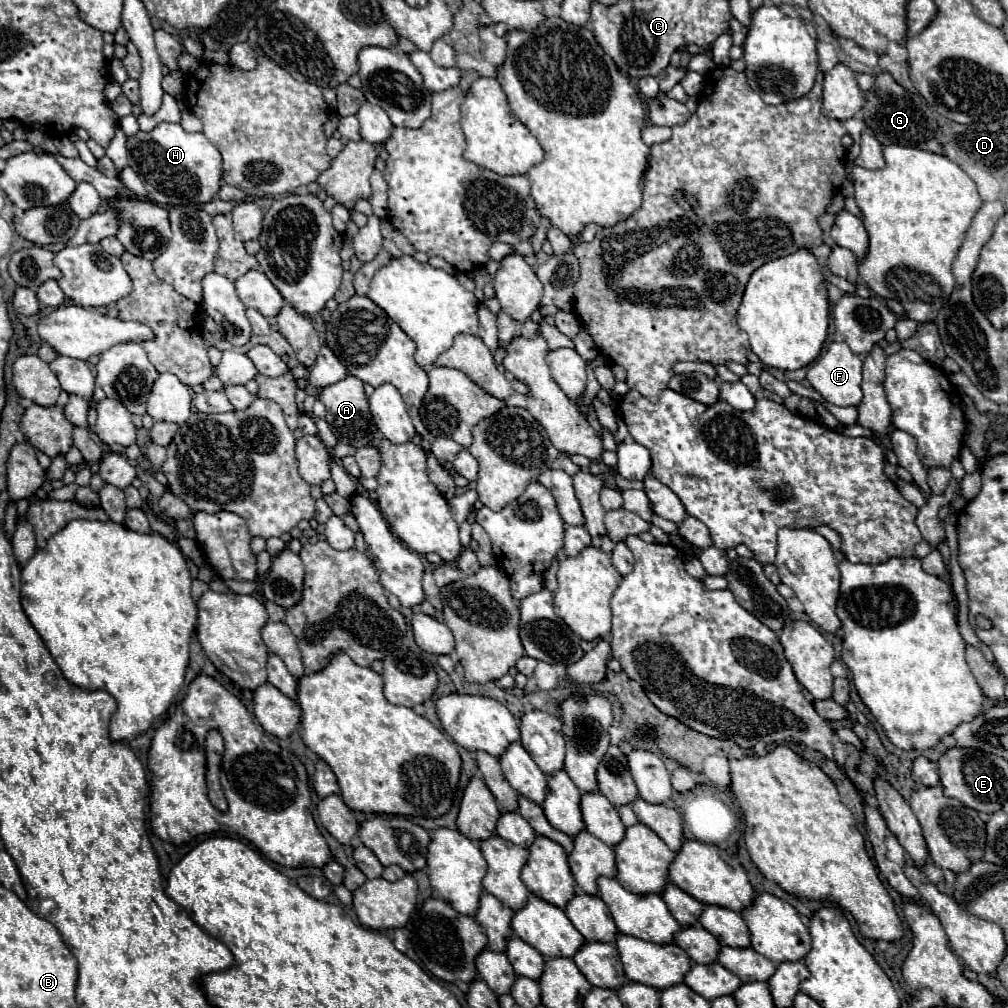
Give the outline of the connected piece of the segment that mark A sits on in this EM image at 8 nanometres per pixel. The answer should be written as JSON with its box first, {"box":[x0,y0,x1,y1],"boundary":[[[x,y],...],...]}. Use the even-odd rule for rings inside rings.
{"box":[320,376,378,448],"boundary":[[[346,376],[344,380],[326,386],[320,392],[320,400],[326,406],[326,422],[332,430],[332,434],[338,438],[338,442],[350,444],[354,448],[364,448],[368,444],[372,444],[372,440],[378,436],[378,428],[372,422],[372,414],[368,408],[368,400],[364,394],[364,384],[358,378]]]}

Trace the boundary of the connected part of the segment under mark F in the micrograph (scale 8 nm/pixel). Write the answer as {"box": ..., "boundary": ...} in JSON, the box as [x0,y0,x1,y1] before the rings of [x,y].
{"box":[806,340,862,406],"boundary":[[[836,340],[832,342],[808,368],[806,374],[808,382],[812,384],[812,388],[830,404],[836,406],[858,406],[858,402],[862,400],[862,390],[860,390],[860,382],[862,382],[862,358],[856,356],[850,346],[844,340]]]}

